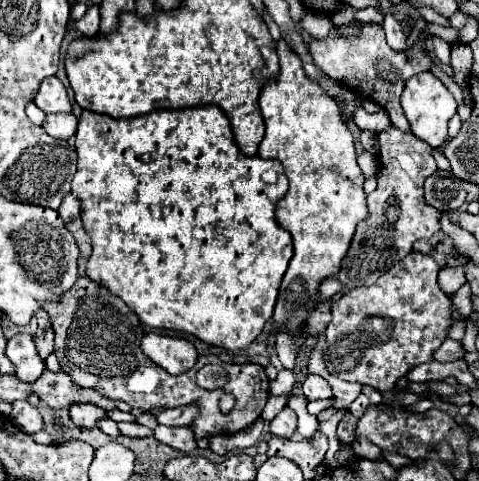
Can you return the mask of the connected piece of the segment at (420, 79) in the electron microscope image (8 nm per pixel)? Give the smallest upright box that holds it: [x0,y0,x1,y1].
[402,71,456,147]

